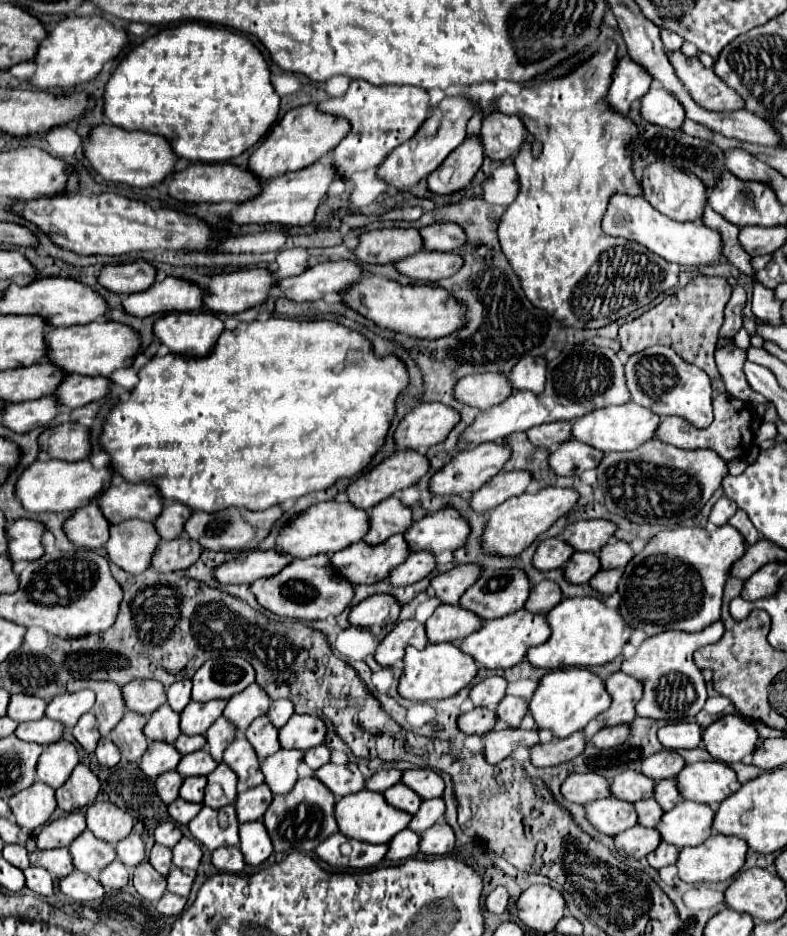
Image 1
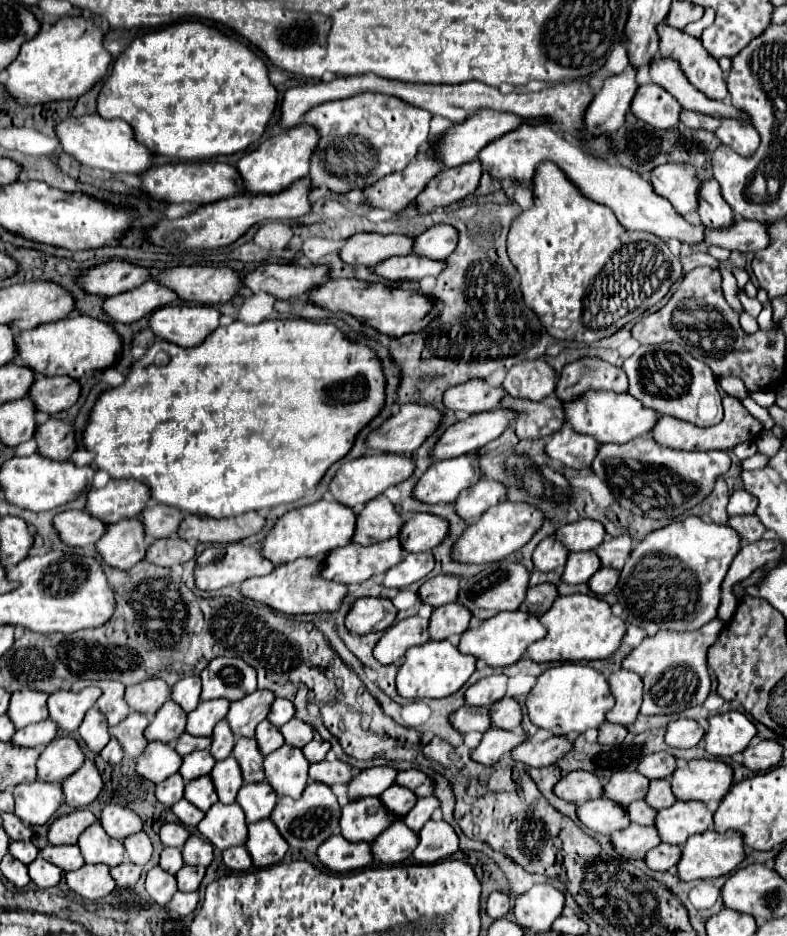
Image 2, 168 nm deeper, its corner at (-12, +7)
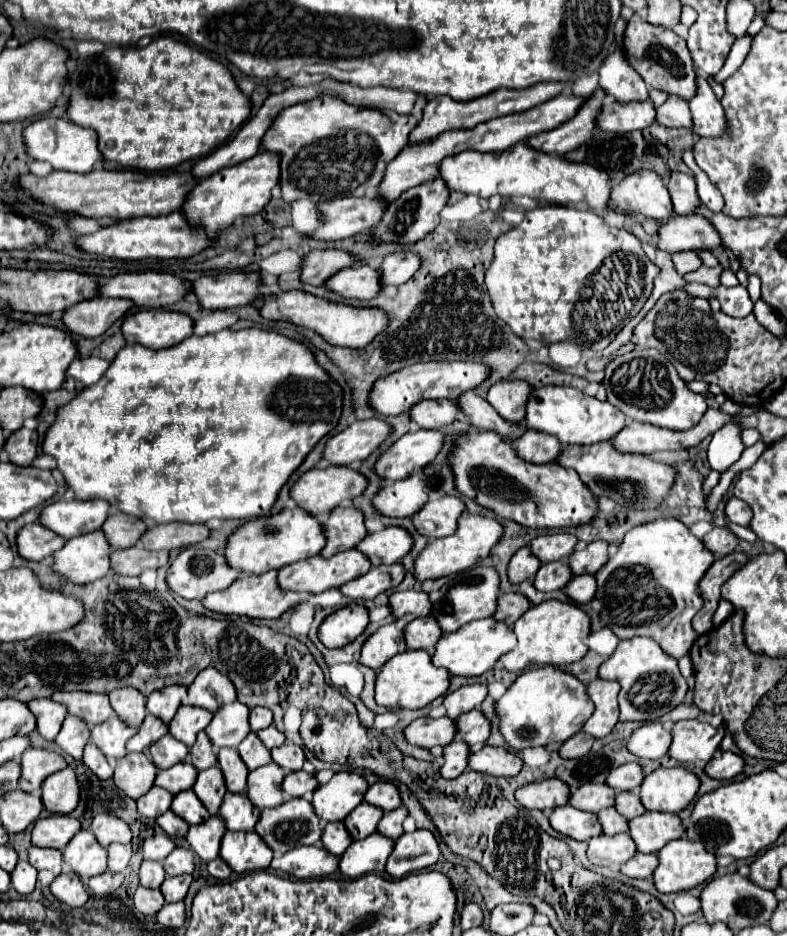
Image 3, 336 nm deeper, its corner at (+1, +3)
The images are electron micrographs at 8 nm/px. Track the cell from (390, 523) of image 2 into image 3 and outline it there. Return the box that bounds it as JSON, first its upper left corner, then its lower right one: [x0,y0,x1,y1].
[320,508,368,558]

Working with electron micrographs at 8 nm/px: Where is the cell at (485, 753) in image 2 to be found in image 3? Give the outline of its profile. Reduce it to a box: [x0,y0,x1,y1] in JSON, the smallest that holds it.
[440,738,470,778]

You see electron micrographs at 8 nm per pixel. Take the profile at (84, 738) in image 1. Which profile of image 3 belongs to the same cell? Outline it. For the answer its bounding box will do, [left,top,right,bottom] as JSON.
[56,714,90,760]

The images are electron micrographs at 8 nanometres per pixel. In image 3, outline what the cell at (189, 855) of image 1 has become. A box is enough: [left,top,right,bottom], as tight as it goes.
[164,848,194,876]

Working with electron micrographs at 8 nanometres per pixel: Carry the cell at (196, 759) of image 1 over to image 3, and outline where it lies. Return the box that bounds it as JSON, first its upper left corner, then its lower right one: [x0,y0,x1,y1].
[156,762,198,794]

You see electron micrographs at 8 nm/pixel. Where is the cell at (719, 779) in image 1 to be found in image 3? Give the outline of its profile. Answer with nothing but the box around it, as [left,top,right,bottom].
[640,766,700,812]

